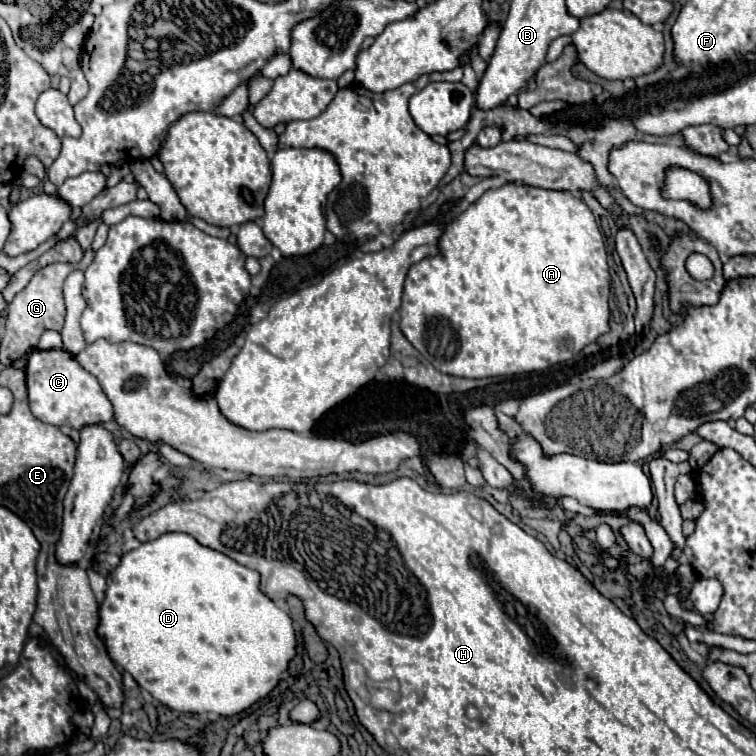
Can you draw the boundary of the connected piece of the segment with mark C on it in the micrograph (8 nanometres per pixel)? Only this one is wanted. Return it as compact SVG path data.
M34 350L28 358L25 368L26 383L28 392L28 404L32 414L52 426L72 426L72 428L82 428L84 424L104 424L114 420L114 406L104 394L100 382L96 376L86 372L78 360L66 352L66 350Z

